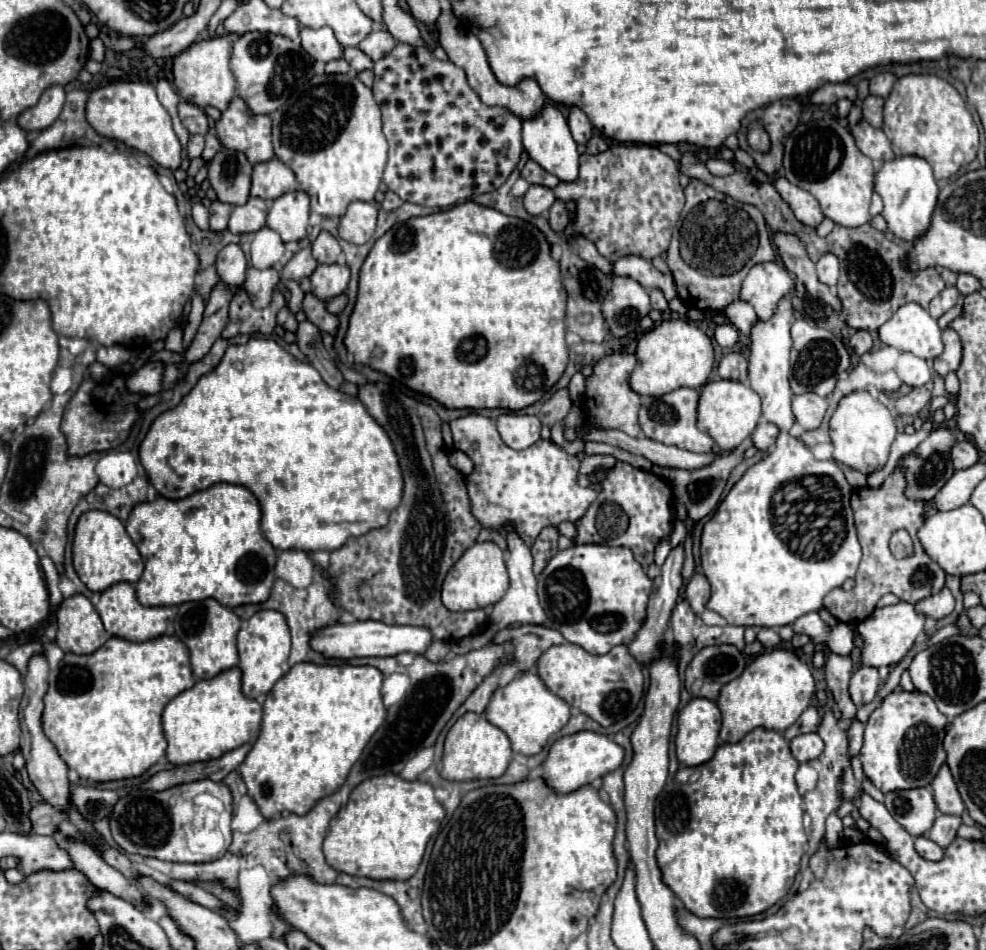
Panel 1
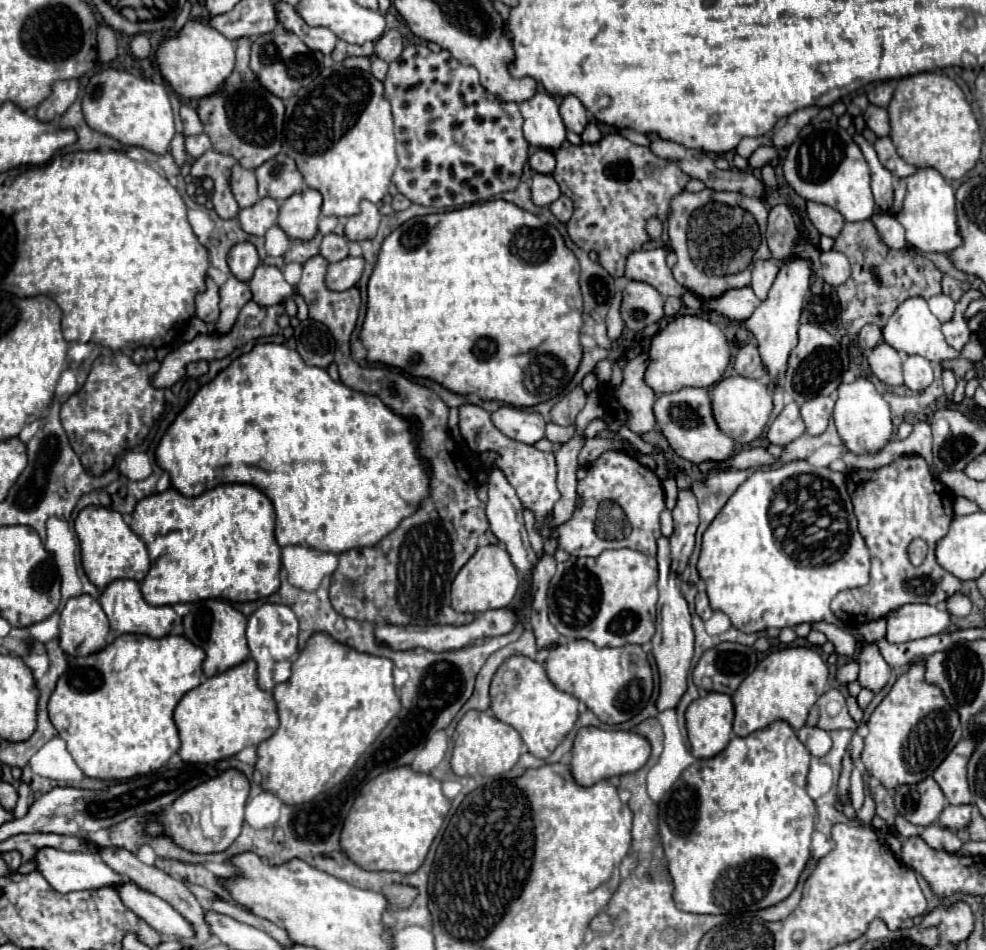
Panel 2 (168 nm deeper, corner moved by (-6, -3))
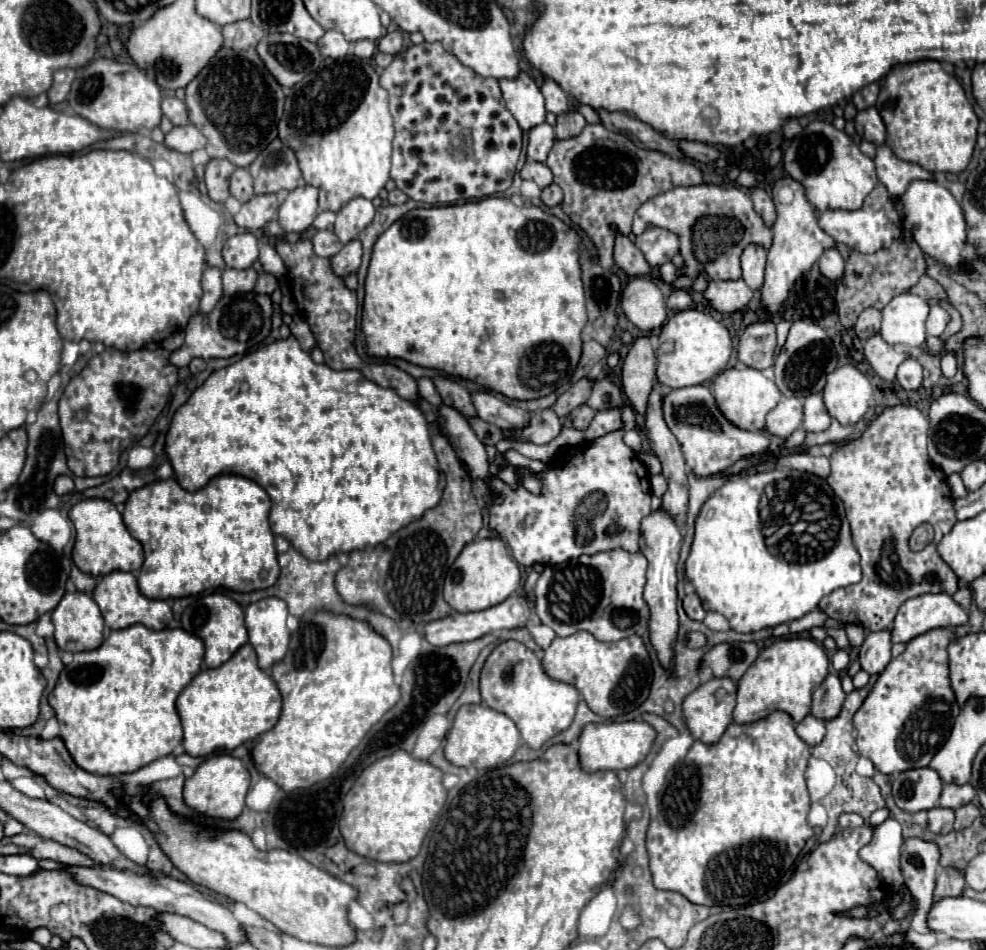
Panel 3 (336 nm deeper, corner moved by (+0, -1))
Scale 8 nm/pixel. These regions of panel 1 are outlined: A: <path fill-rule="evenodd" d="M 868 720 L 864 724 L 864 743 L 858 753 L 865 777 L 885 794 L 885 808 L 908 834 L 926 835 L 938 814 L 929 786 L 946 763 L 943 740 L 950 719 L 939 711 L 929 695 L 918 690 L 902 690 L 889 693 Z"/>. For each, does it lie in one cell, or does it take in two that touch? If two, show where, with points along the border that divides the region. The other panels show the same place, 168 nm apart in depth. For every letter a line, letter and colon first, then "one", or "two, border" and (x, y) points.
A: two, border (928, 787), (918, 786), (890, 790), (885, 794)

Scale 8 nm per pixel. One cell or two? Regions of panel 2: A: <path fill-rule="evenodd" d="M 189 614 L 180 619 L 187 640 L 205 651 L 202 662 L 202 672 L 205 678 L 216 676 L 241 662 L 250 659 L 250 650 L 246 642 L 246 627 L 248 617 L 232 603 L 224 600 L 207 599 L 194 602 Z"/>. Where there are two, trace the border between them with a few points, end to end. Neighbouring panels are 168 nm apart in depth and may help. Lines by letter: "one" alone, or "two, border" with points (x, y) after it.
A: one

